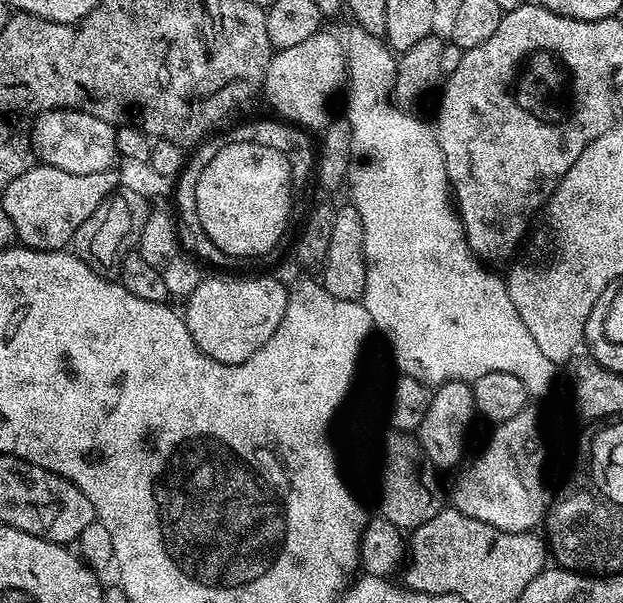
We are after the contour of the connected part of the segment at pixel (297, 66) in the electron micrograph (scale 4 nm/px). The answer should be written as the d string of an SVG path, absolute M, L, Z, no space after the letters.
M329 30L317 31L312 37L307 37L297 45L283 51L274 51L270 57L270 64L266 70L266 82L264 84L264 96L275 107L277 114L288 123L293 123L303 129L310 127L325 128L332 118L330 112L330 98L339 94L340 88L347 82L346 78L346 54L342 48L342 39L339 36L329 35Z

